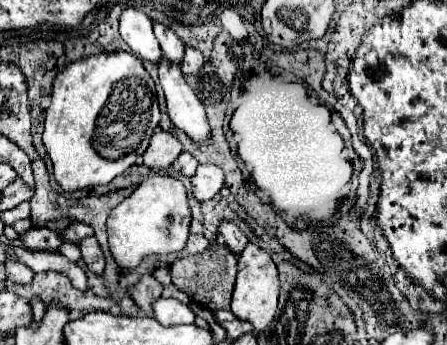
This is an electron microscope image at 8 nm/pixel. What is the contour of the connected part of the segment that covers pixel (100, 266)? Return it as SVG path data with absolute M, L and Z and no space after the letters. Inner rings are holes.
M93 235L81 241L81 253L83 253L81 261L89 269L93 269L93 273L103 273L103 269L105 269L105 255L103 255L103 251L101 251L101 247L95 241Z

